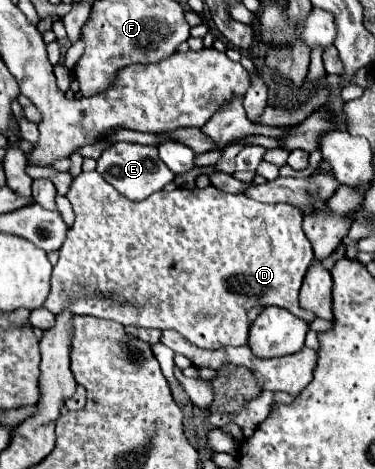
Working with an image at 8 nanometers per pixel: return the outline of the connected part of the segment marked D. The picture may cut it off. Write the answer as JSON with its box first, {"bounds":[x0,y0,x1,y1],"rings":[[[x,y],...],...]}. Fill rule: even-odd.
{"bounds":[45,171,315,349],"rings":[[[97,171],[81,173],[79,177],[75,177],[71,191],[67,193],[67,199],[71,201],[73,211],[75,211],[75,225],[69,229],[67,241],[59,249],[59,261],[53,267],[55,275],[51,277],[51,293],[45,301],[45,307],[53,313],[61,313],[63,309],[69,309],[77,315],[93,315],[99,319],[117,321],[121,325],[139,325],[139,327],[151,327],[151,329],[175,329],[187,341],[191,341],[193,345],[203,347],[203,349],[221,349],[221,347],[229,347],[229,345],[247,343],[247,333],[249,333],[247,311],[255,305],[263,305],[263,307],[277,305],[277,307],[285,307],[295,317],[301,317],[305,321],[315,319],[315,315],[311,311],[301,309],[297,303],[301,281],[309,269],[309,263],[313,261],[313,249],[311,249],[311,243],[307,241],[303,229],[301,229],[303,215],[293,205],[283,205],[283,203],[267,205],[267,203],[253,201],[245,195],[231,195],[231,193],[219,191],[215,187],[191,189],[191,191],[189,189],[175,189],[171,193],[157,191],[143,201],[131,201],[131,199],[123,197],[119,191],[115,191]]]}

